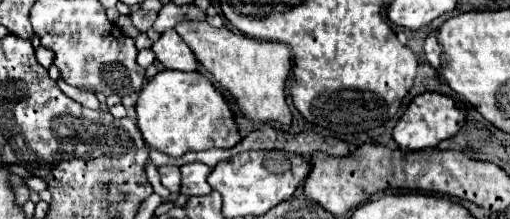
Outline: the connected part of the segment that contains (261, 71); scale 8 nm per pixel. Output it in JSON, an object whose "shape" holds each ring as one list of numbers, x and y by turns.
{"shape":[[182,21,176,25,176,33,188,43,188,47,196,53,196,59,206,67,206,71,212,73,212,77,230,91,234,97,234,103,238,111,252,123,280,123,280,125,290,125,292,123,292,113,286,105,286,77,290,75,292,63,290,63,290,49,284,43,272,43,272,41,256,41,246,35,236,35,226,27,210,27,206,21]]}

